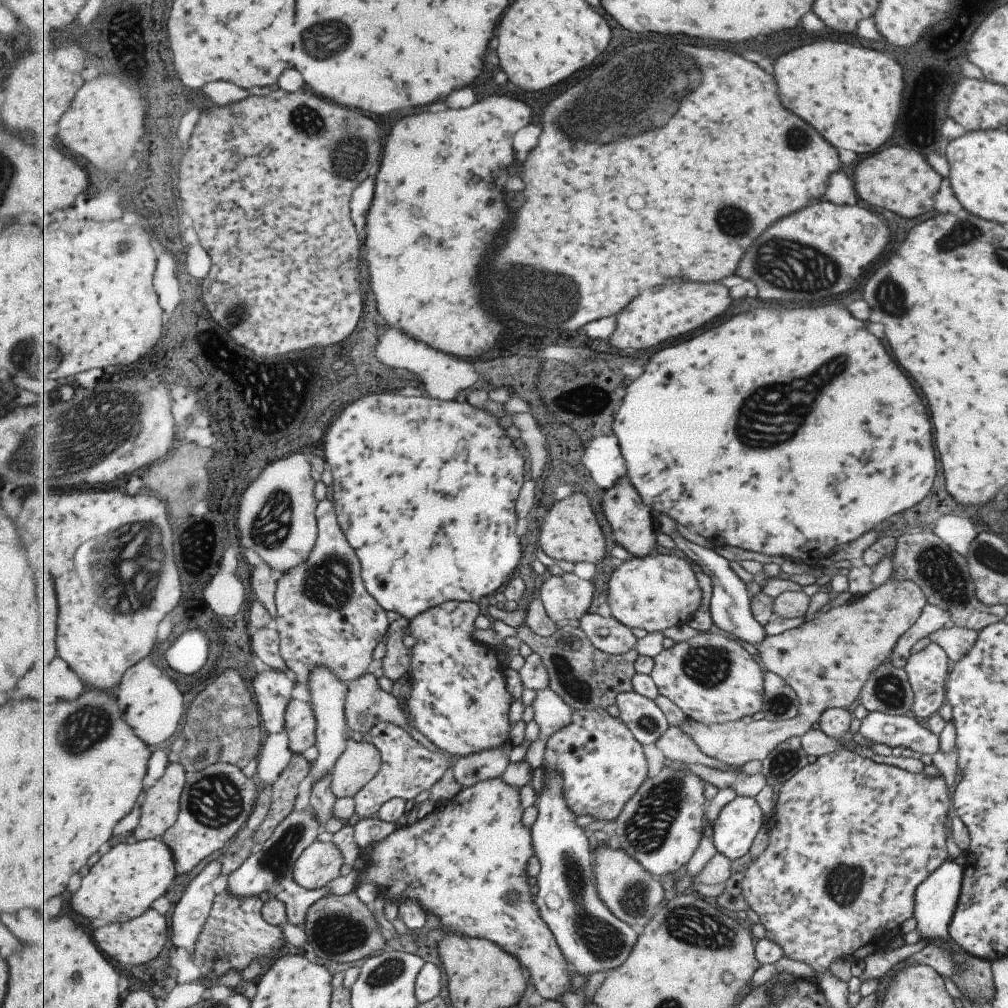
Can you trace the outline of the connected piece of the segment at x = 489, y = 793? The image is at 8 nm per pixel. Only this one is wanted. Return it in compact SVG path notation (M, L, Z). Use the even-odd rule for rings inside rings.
M504 777L482 780L464 787L449 800L436 805L426 817L396 828L383 842L369 843L372 845L368 845L368 850L361 850L361 856L368 860L368 865L363 867L356 886L372 882L387 901L397 904L414 901L420 904L427 915L438 917L440 924L447 928L443 931L447 936L454 933L493 941L520 960L531 984L543 998L557 1000L571 992L572 972L556 936L541 914L534 887L529 884L527 866L529 860L538 855L532 829L523 824L523 812L519 789L510 785ZM513 891L521 894L521 900L515 906L511 906L505 898Z

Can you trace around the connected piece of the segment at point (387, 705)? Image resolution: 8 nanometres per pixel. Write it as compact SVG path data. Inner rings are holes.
M372 672L365 673L348 684L345 706L348 725L356 736L366 735L377 723L393 723L411 734L411 726L403 707L393 694L380 685L379 679L375 678Z

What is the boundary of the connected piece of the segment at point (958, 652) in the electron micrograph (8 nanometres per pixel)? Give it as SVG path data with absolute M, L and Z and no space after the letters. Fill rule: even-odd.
M953 626L948 630L936 629L928 638L943 649L951 662L956 663L971 650L976 636L974 630Z

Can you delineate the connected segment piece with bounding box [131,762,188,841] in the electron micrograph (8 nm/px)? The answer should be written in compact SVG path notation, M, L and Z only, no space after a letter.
M170 763L156 784L146 790L140 821L131 840L159 839L180 819L180 802L187 783L184 765Z

